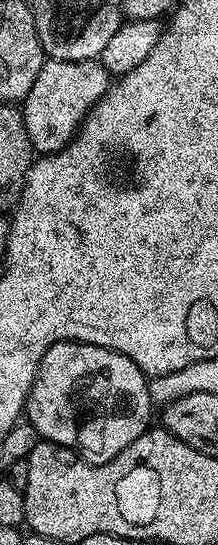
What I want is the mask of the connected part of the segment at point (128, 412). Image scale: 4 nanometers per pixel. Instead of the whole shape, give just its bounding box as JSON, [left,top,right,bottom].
[25,341,155,465]

